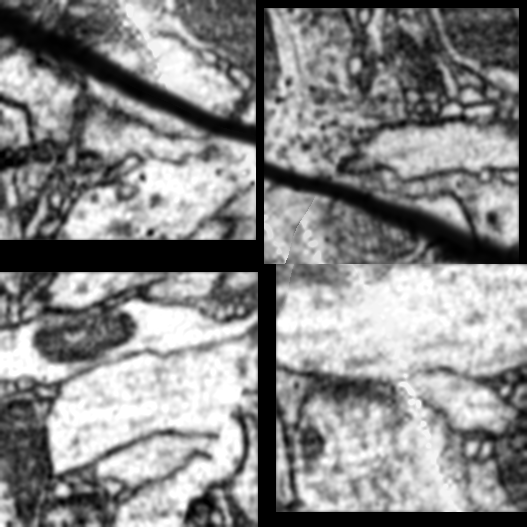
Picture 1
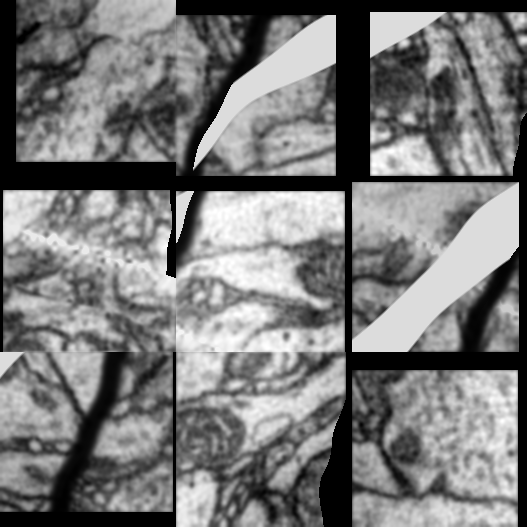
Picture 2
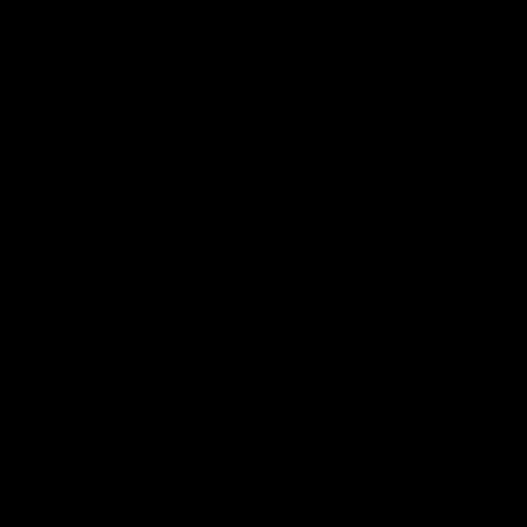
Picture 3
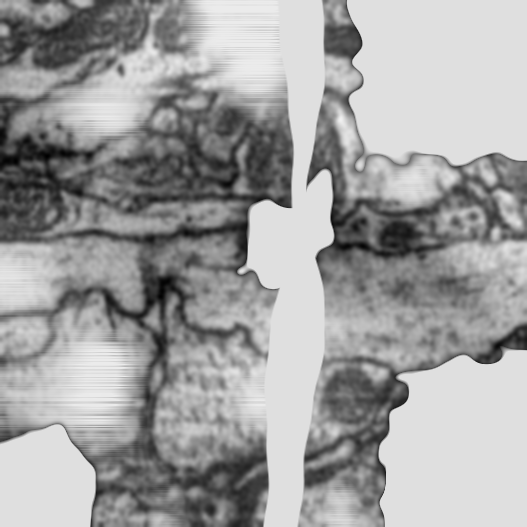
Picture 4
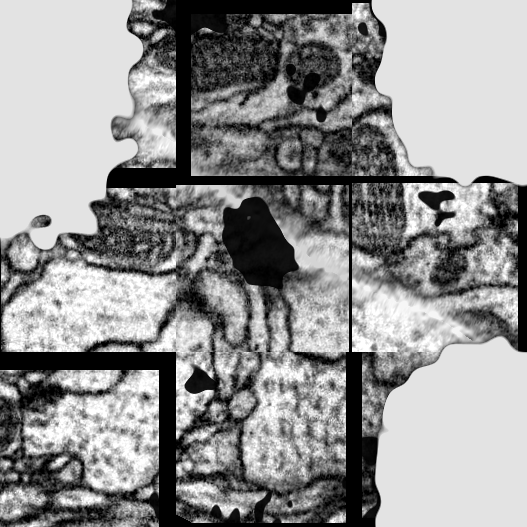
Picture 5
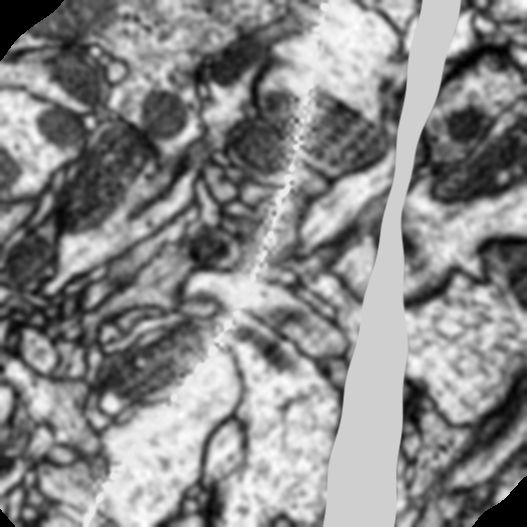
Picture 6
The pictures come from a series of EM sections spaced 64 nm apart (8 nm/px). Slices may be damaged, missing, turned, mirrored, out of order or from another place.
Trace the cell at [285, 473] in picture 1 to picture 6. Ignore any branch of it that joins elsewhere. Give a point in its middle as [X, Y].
[280, 306]

